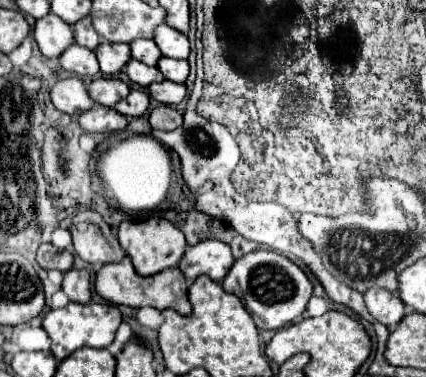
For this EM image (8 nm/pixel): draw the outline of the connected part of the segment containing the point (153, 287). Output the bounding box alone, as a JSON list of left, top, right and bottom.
[94,256,192,316]

